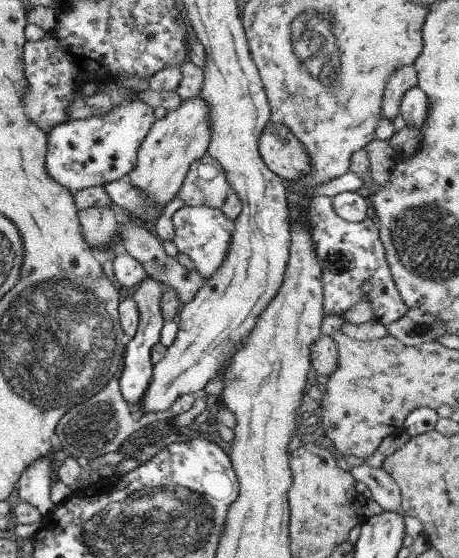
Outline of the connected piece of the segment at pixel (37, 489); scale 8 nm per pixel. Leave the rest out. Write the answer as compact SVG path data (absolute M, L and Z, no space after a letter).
M46 456L31 462L16 481L18 500L32 505L41 516L46 516L55 507L49 499L50 473L54 468Z

